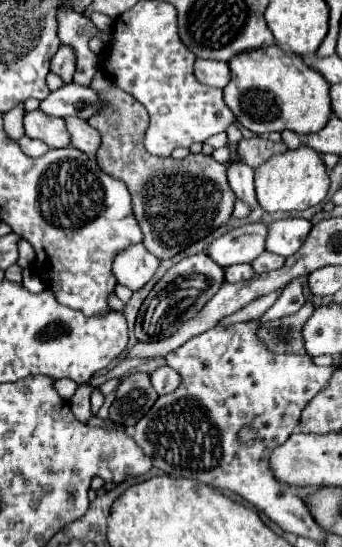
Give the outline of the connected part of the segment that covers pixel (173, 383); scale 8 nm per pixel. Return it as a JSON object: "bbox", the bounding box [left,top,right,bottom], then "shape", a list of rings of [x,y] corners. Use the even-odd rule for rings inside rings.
{"bbox":[149,365,181,395],"shape":[[[167,365],[155,369],[153,373],[149,373],[149,379],[151,379],[153,389],[155,389],[159,395],[171,393],[171,391],[177,389],[177,385],[181,385],[181,377],[179,377],[171,367],[167,367]]]}

